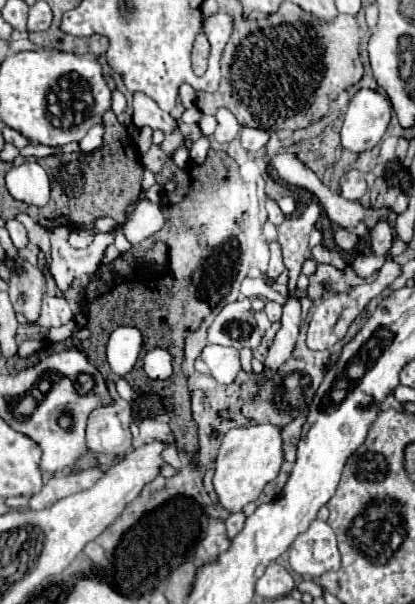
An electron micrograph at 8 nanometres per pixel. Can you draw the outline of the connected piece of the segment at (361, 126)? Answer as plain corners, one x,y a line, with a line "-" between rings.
361,88
349,102
341,126
341,146
351,152
375,148
391,120
389,100
375,90

